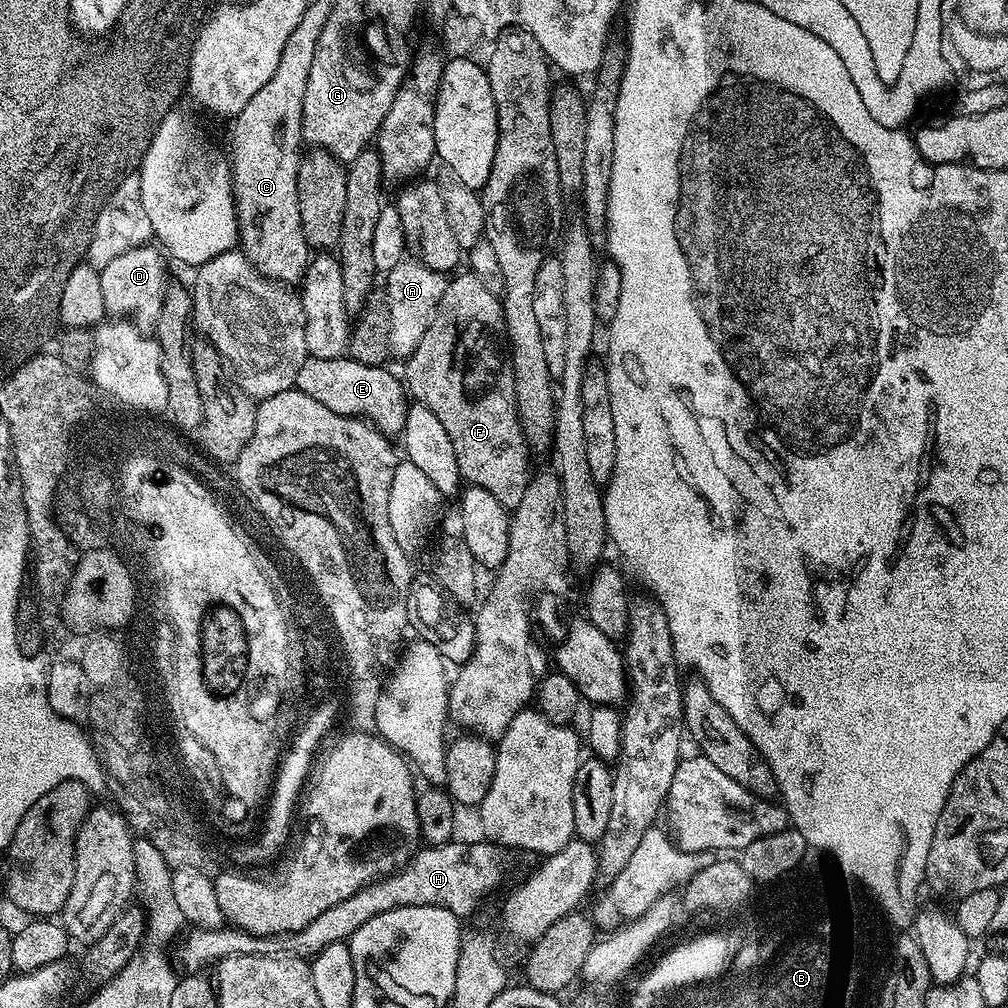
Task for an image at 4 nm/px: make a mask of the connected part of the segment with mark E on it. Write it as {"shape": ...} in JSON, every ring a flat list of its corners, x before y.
{"shape":[[347,355,333,360,309,356,302,362,302,370,298,370,295,387,302,394,310,394,314,402,322,402,326,410,334,410,334,414,343,416,359,416,385,436,396,438,406,426,410,396,397,373,395,376,386,369,384,366,366,366]]}

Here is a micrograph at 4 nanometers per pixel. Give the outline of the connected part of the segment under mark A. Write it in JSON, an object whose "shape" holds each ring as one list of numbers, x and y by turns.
{"shape":[[405,258,394,266,394,270,386,273,388,280,388,317,390,318,390,353,393,357,406,358,414,354,418,342,430,330,430,322,436,313,438,302,442,302,442,294,446,294,449,277,442,272,430,270,421,264,419,259]]}

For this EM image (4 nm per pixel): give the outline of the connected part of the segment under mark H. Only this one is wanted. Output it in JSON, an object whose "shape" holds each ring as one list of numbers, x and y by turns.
{"shape":[[491,842,456,843,421,847,399,870,373,880,371,884,358,890,358,894,350,894,350,898,338,902,338,906,330,906,330,910,318,914,318,918,314,918,314,922,309,922,302,930,289,932,286,936,255,936,231,926,193,927,192,933,179,941,180,964,185,968,183,971,196,974,204,970,207,964,212,966,231,956,286,955,311,961,326,946,339,940,347,942,354,930,362,926,362,922,370,922,370,918,402,906,442,906,455,916,467,918,503,882,504,860,500,857,501,849]]}

